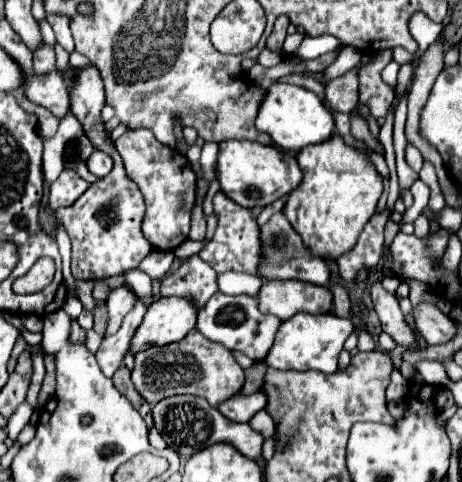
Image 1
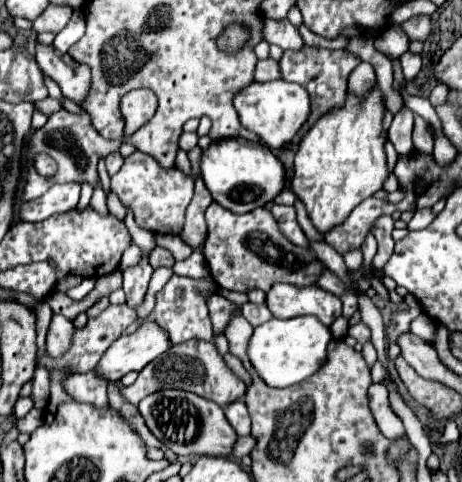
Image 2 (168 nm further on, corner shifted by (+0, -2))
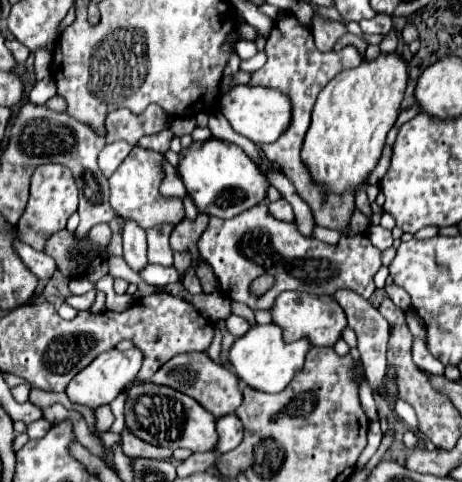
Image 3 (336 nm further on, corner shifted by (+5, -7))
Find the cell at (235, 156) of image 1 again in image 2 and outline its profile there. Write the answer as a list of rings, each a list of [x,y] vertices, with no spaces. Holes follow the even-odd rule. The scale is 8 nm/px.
[[[244,138],[216,140],[212,146],[202,150],[200,176],[214,202],[236,214],[246,214],[254,208],[268,206],[284,190],[282,162],[262,142],[250,142]]]

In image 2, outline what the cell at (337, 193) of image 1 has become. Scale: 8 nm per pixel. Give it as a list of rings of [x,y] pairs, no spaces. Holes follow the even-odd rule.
[[[372,88],[364,96],[354,96],[348,92],[344,106],[336,106],[330,112],[326,112],[302,138],[296,152],[296,160],[294,160],[292,190],[306,204],[308,216],[318,232],[326,234],[332,226],[342,224],[362,200],[370,198],[374,192],[382,188],[382,182],[388,176],[386,152],[384,152],[388,132],[382,126],[384,114],[386,114],[386,104],[384,104],[384,94],[380,88]]]

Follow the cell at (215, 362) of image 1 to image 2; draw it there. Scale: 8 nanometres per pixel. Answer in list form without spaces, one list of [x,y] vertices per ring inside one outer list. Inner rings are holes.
[[[184,342],[182,346],[172,346],[156,360],[152,360],[136,378],[136,382],[128,388],[120,386],[120,394],[126,402],[138,406],[138,402],[150,394],[164,388],[180,388],[194,392],[206,400],[216,402],[218,406],[228,406],[234,400],[240,400],[246,392],[246,384],[226,366],[222,356],[218,354],[214,342]]]

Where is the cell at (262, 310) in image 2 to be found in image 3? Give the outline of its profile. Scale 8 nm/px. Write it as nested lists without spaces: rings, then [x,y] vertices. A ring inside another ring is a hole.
[[[229,315],[225,323],[227,323],[227,329],[229,329],[229,333],[233,337],[241,337],[241,335],[245,335],[251,329],[251,323],[247,319],[239,317],[239,315]]]

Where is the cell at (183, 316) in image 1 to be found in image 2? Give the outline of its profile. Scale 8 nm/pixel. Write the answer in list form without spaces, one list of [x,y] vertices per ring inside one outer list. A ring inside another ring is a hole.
[[[140,326],[130,336],[120,336],[96,364],[98,376],[106,382],[118,382],[128,372],[140,372],[146,364],[170,348],[166,334],[158,326]]]

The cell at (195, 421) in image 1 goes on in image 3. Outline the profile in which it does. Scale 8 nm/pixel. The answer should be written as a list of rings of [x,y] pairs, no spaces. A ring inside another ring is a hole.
[[[131,385],[125,401],[125,427],[131,429],[139,439],[169,449],[189,449],[193,453],[213,451],[217,447],[217,429],[215,417],[203,409],[195,399],[161,385]]]

